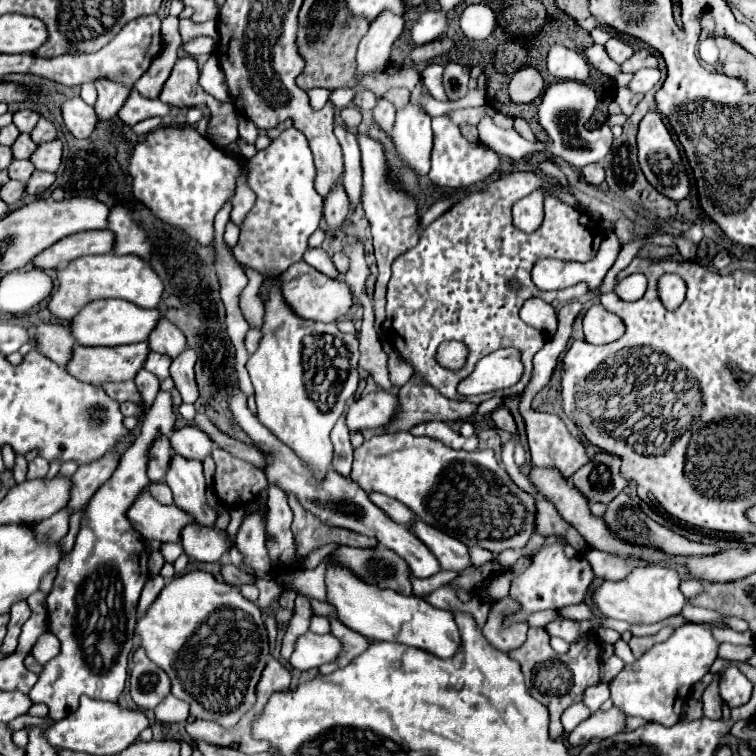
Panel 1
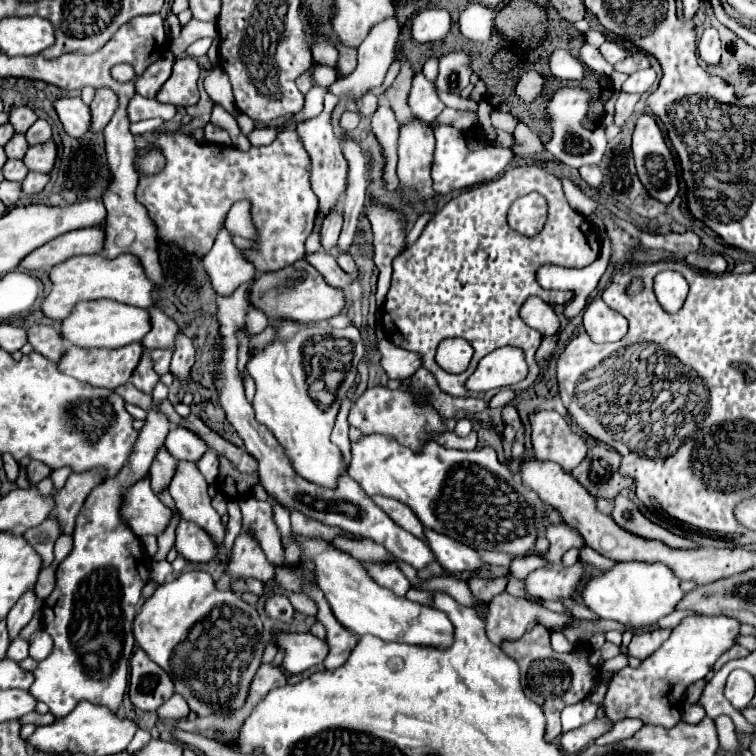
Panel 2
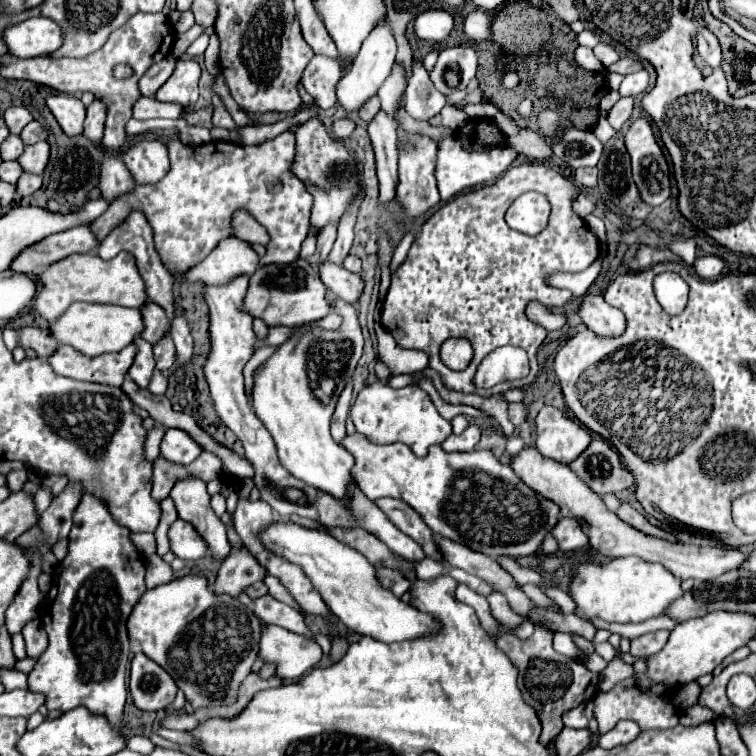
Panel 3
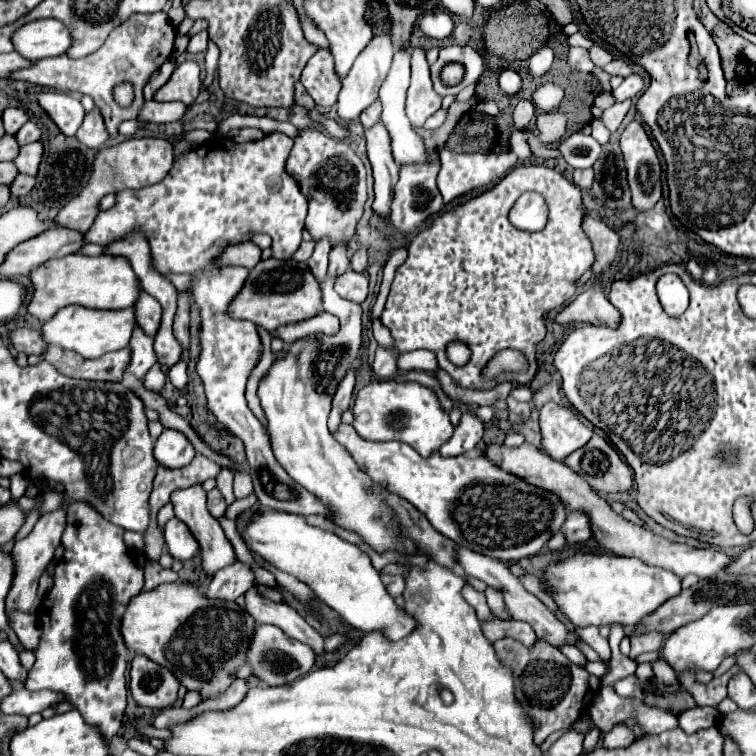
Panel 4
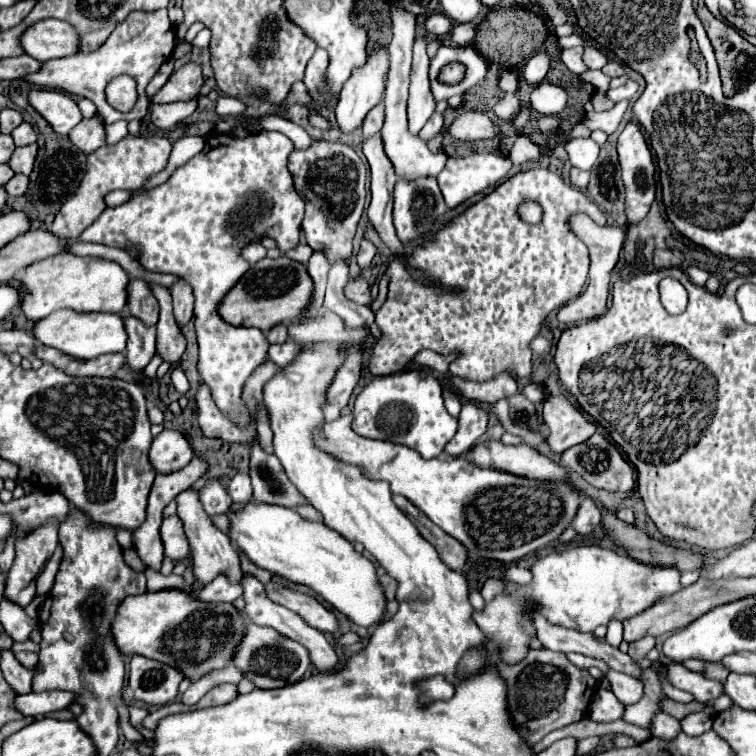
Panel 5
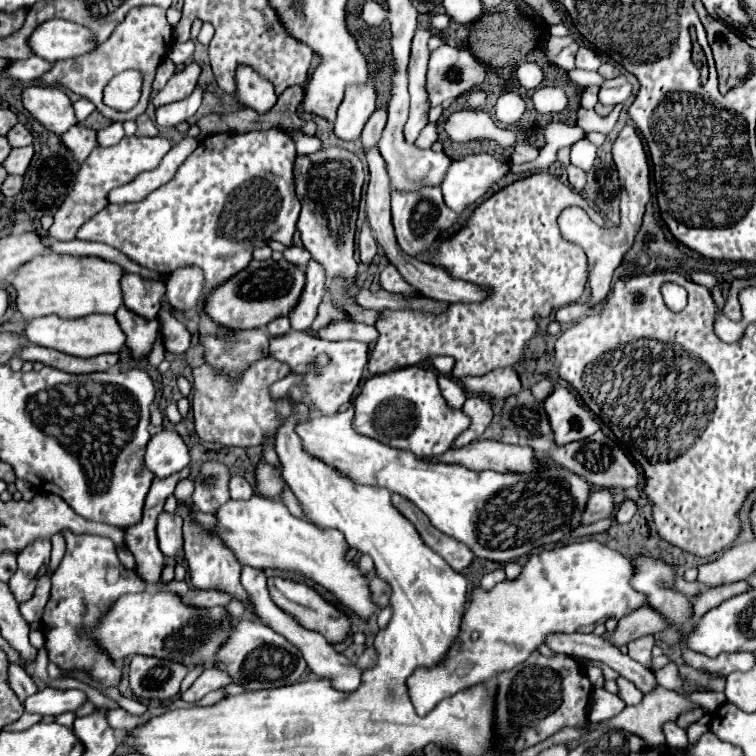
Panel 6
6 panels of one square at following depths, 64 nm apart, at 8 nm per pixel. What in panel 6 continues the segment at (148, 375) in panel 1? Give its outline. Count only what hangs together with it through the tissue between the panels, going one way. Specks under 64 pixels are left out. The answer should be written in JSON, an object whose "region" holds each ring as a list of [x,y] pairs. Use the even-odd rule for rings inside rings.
{"region":[[[120,306],[116,312],[116,320],[120,322],[124,334],[126,334],[126,346],[130,348],[134,358],[142,358],[150,352],[152,340],[156,340],[156,330],[158,330],[158,320],[148,320],[126,306]]]}

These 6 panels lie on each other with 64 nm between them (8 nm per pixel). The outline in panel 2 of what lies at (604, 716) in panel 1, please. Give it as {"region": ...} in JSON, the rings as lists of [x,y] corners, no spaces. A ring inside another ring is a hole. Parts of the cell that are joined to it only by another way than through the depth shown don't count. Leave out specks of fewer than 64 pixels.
{"region":[[[598,716],[592,722],[576,728],[576,730],[564,732],[560,736],[560,750],[564,754],[578,754],[586,746],[590,746],[598,736],[602,736],[604,732],[608,732],[610,728],[612,728],[612,724],[604,716]]]}

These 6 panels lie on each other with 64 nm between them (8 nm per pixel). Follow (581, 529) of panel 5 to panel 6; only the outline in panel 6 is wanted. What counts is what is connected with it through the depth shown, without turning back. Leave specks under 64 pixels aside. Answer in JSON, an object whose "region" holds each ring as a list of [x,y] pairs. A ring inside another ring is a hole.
{"region":[[[598,488],[592,492],[588,506],[584,510],[582,524],[592,524],[602,518],[608,518],[616,510],[614,506],[614,490],[612,488]]]}

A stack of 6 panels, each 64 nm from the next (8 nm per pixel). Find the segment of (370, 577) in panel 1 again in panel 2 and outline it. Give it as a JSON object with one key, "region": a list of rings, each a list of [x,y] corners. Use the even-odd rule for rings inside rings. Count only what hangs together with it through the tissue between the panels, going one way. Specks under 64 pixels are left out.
{"region":[[[366,564],[366,568],[380,586],[390,588],[396,596],[404,596],[410,590],[408,578],[400,572],[396,564]]]}

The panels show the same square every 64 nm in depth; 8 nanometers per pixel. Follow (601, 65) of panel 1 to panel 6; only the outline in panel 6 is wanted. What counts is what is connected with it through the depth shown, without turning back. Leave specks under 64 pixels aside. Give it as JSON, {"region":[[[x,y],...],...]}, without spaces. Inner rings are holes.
{"region":[[[572,42],[570,46],[566,46],[566,48],[556,56],[554,64],[560,66],[560,68],[564,68],[564,70],[572,70],[572,68],[574,68],[574,56],[576,56],[576,50],[578,50],[578,44]]]}

